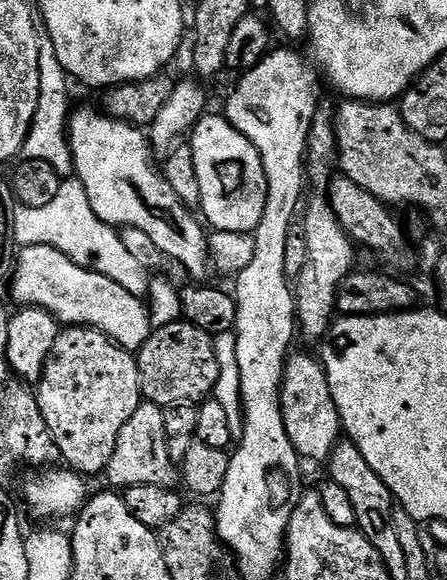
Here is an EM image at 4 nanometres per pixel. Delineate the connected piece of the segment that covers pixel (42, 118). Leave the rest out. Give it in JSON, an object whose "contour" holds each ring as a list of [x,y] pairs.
{"contour":[[[47,38],[41,39],[38,54],[38,110],[34,110],[34,122],[30,126],[22,156],[26,160],[37,160],[54,166],[61,178],[71,177],[76,171],[72,147],[68,144],[68,84],[70,77],[62,62],[58,62],[54,42]]]}

